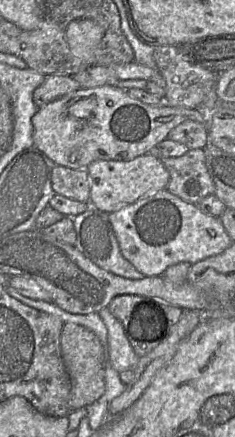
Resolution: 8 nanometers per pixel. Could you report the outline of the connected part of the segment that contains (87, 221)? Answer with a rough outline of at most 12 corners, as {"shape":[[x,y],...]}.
{"shape":[[92,206],[72,218],[74,246],[100,268],[142,279],[121,253],[109,214]]}

